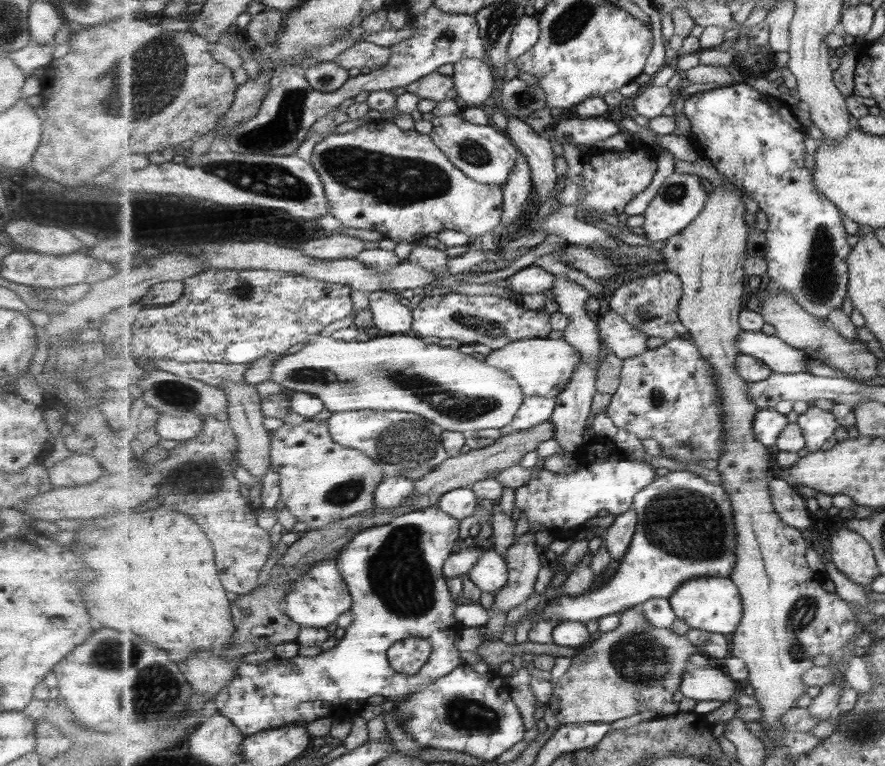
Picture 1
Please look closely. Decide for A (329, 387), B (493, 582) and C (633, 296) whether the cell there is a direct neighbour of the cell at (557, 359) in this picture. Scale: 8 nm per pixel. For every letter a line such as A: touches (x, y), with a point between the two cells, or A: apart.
A: touches (508, 374)
B: apart
C: apart

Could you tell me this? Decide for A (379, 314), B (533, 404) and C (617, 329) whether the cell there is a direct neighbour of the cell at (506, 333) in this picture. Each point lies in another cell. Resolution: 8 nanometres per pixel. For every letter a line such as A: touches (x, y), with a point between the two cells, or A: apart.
A: touches (413, 321)
B: apart
C: apart

